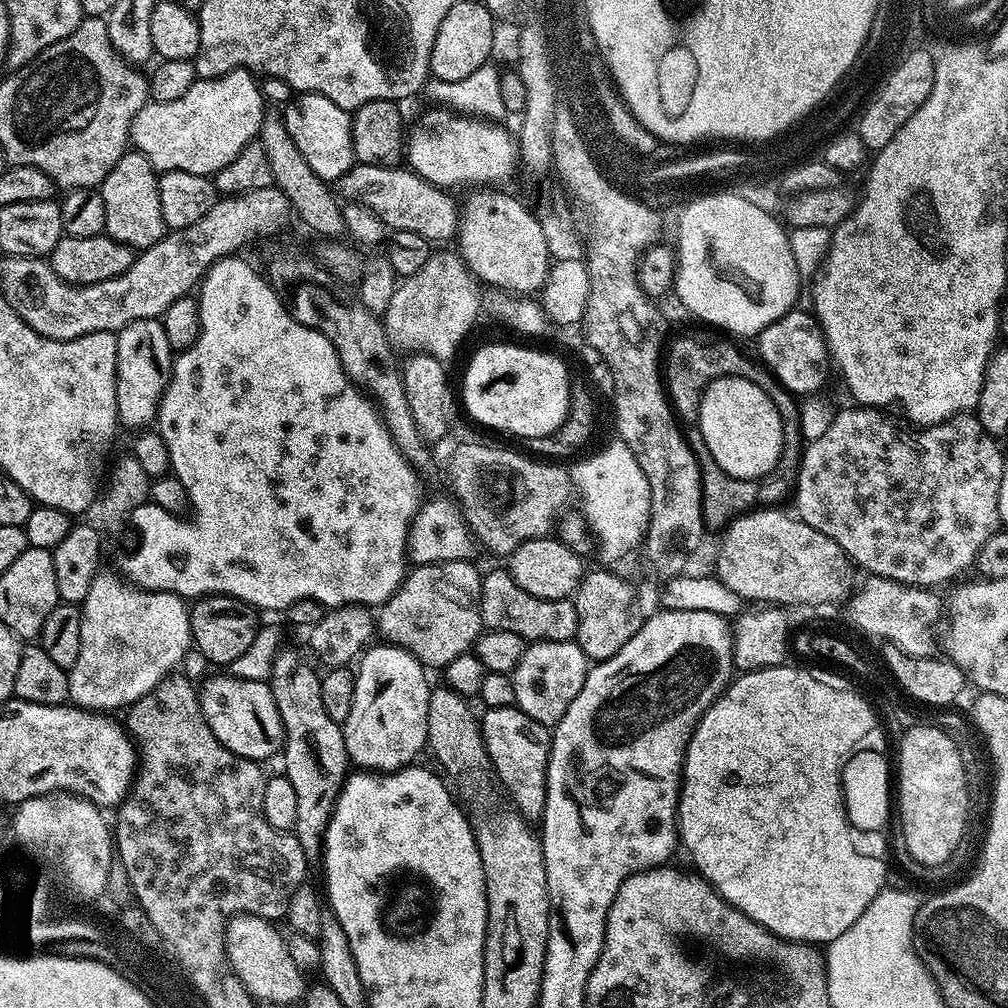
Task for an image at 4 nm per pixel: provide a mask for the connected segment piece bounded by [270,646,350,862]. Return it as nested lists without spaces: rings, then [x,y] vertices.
[[[281,647],[274,658],[270,683],[274,706],[278,706],[278,714],[284,723],[282,772],[290,786],[294,786],[294,794],[298,798],[298,822],[294,835],[309,862],[321,859],[328,823],[336,809],[336,800],[344,788],[344,781],[350,775],[344,730],[330,718],[330,714],[326,714],[326,706],[322,706],[320,677],[321,673],[315,672],[296,648]]]

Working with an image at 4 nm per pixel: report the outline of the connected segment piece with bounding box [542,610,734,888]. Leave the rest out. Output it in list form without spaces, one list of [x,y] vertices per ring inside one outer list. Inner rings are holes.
[[[660,610],[657,616],[652,616],[641,623],[638,634],[634,634],[634,638],[630,638],[630,642],[626,642],[626,646],[622,646],[622,650],[618,650],[618,654],[614,654],[608,660],[601,660],[593,663],[588,670],[588,677],[582,686],[582,690],[578,690],[578,698],[574,698],[570,702],[570,710],[566,710],[566,714],[554,726],[551,733],[552,749],[548,755],[548,789],[546,790],[546,806],[544,807],[543,823],[548,823],[542,831],[542,843],[544,846],[544,861],[546,862],[546,882],[548,888],[620,888],[624,882],[631,876],[639,872],[645,872],[647,868],[659,868],[667,865],[668,860],[672,856],[672,851],[678,848],[678,826],[670,826],[670,824],[678,824],[678,805],[680,803],[680,794],[674,794],[674,790],[680,790],[682,783],[682,769],[684,767],[684,751],[688,748],[688,744],[692,741],[692,731],[695,730],[697,722],[699,722],[704,711],[713,704],[720,696],[720,693],[728,687],[734,676],[734,665],[732,663],[732,629],[729,621],[725,617],[718,614],[710,614],[706,610]],[[582,760],[584,766],[598,766],[598,764],[616,764],[618,766],[631,766],[632,768],[643,769],[652,776],[658,778],[658,794],[664,796],[654,796],[654,800],[646,798],[634,798],[634,800],[620,800],[618,806],[614,806],[614,810],[592,810],[586,812],[586,830],[582,826],[582,818],[574,820],[574,810],[566,810],[566,806],[562,804],[562,774],[560,770],[568,770],[568,766],[572,766],[572,762]],[[594,822],[602,822],[602,826],[594,832]]]

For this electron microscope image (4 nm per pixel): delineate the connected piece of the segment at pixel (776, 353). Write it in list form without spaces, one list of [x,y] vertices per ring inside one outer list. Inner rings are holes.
[[[793,310],[778,318],[759,332],[760,356],[769,372],[780,381],[780,385],[800,398],[819,393],[819,388],[828,380],[830,357],[824,331],[811,311]]]

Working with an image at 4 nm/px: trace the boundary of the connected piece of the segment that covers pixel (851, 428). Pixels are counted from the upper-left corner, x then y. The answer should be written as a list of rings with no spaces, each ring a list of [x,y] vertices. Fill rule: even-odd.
[[[867,406],[851,407],[833,415],[829,429],[822,437],[807,441],[800,458],[800,473],[794,489],[795,515],[799,516],[802,522],[814,526],[814,530],[826,534],[826,538],[838,542],[838,546],[849,561],[853,565],[861,564],[866,570],[865,573],[913,586],[936,586],[932,584],[944,584],[947,580],[955,581],[960,578],[955,576],[962,575],[967,568],[971,569],[975,565],[978,550],[982,550],[982,546],[986,546],[988,539],[1001,527],[998,514],[998,490],[1002,486],[1002,474],[1006,470],[1004,456],[1000,453],[1001,441],[988,433],[986,426],[982,426],[982,422],[975,414],[956,416],[944,424],[933,424],[912,430],[916,432],[907,432],[906,429],[891,424],[877,409]]]

